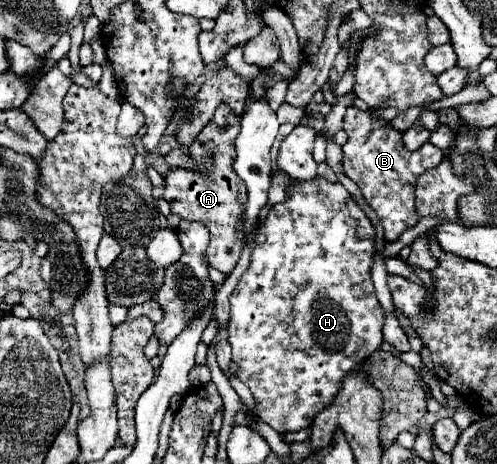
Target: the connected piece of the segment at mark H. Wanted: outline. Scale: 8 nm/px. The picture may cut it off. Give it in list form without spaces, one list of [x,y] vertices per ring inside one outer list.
[[[317,176],[311,182],[291,182],[289,190],[287,190],[287,198],[281,204],[271,206],[267,220],[259,226],[259,234],[257,234],[257,242],[255,248],[251,252],[251,264],[249,270],[241,276],[235,292],[231,294],[229,302],[231,302],[231,318],[229,318],[229,342],[233,348],[233,360],[239,364],[239,380],[249,386],[249,390],[253,392],[255,400],[257,400],[257,414],[263,422],[267,422],[271,428],[275,428],[279,434],[281,432],[299,432],[303,428],[309,428],[317,410],[321,410],[321,406],[329,404],[329,398],[333,398],[333,394],[337,394],[337,382],[341,382],[341,374],[347,374],[349,370],[357,368],[361,362],[365,362],[369,358],[369,354],[373,354],[381,342],[383,342],[383,320],[385,320],[385,312],[379,306],[375,288],[373,288],[373,280],[371,280],[371,266],[373,266],[373,254],[375,254],[375,230],[371,220],[365,216],[365,212],[357,206],[355,198],[347,192],[347,188],[341,182],[329,182],[321,176]]]

